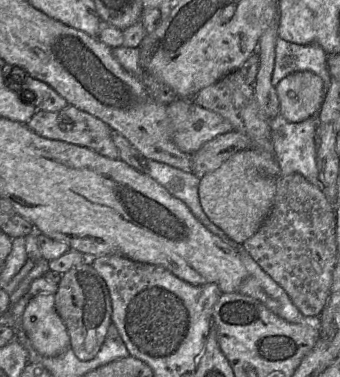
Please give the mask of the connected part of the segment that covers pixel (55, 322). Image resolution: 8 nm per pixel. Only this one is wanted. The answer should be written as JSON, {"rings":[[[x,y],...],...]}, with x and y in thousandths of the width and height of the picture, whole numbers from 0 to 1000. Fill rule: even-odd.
{"rings":[[[115,780],[85,798],[65,867],[100,926],[132,947],[171,944],[206,923],[206,891],[165,822],[159,780]]]}

